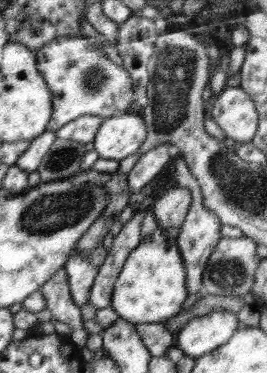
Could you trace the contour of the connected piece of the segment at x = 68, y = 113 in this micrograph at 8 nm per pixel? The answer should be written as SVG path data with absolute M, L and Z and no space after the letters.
M60 37L35 51L35 57L40 57L39 72L44 73L44 77L48 77L48 85L52 85L54 112L48 131L56 132L63 125L88 114L103 119L119 115L132 103L131 75L124 67L110 60L106 52L96 49L92 38Z

